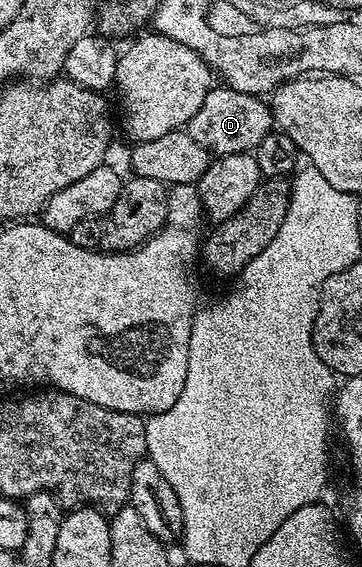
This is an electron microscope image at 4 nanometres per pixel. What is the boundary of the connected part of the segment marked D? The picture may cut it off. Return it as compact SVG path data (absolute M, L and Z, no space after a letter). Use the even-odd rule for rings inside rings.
M217 85L207 93L195 117L191 117L187 130L191 137L195 137L195 141L199 141L199 145L203 145L214 156L219 156L256 152L259 141L267 137L273 126L271 107L264 98Z

